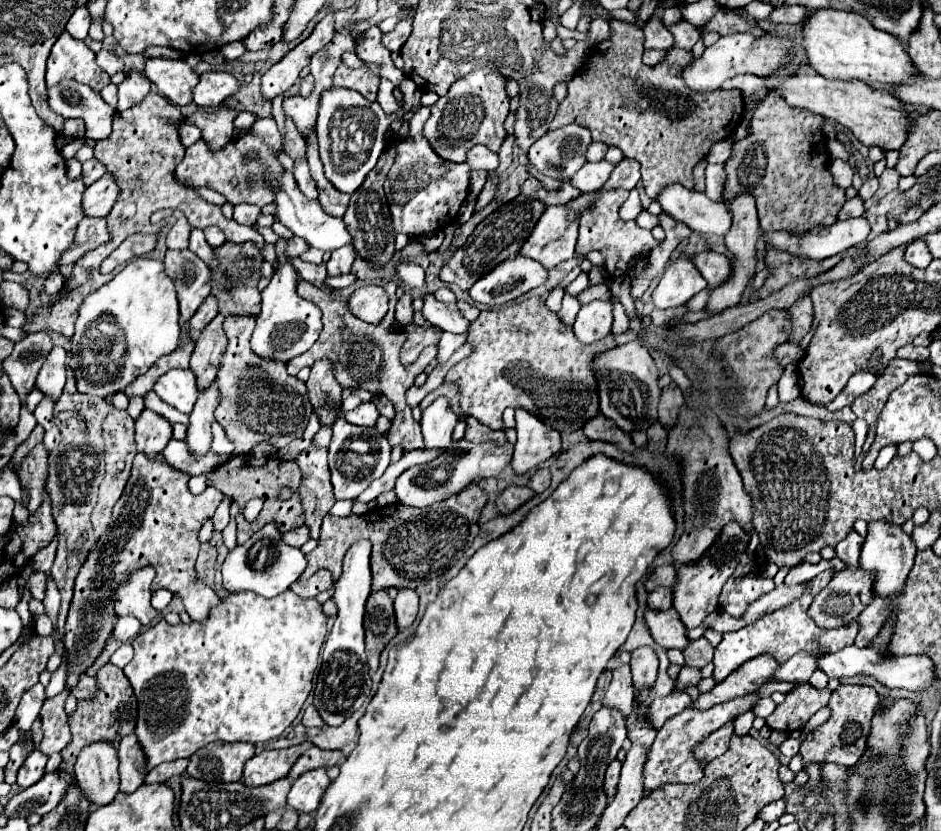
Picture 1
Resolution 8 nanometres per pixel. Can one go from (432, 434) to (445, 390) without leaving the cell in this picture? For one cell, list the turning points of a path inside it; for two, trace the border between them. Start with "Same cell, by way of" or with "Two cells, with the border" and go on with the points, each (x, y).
Two cells, with the border (423, 410), (425, 410), (435, 399), (438, 399), (439, 397), (446, 397), (448, 399), (449, 405), (451, 406), (451, 409), (458, 416)

